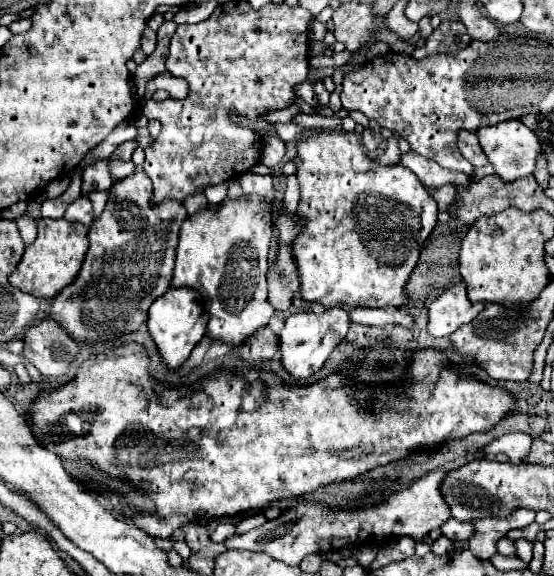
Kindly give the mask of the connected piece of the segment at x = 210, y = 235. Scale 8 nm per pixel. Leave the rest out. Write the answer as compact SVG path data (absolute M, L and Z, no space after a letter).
M243 196L239 198L225 198L219 202L219 208L211 210L201 208L195 214L187 216L179 230L177 242L177 258L175 258L175 272L171 286L187 286L201 294L205 310L209 312L209 326L207 334L211 338L221 338L229 344L241 344L247 336L257 332L261 326L269 322L275 308L269 304L267 298L267 270L269 270L269 246L273 238L273 210L275 202L257 196Z

